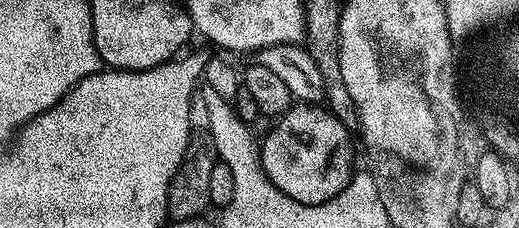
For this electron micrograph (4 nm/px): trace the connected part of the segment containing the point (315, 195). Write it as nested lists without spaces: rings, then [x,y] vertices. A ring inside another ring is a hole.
[[[296,102],[286,113],[278,116],[276,123],[279,124],[267,136],[262,136],[259,149],[269,181],[273,181],[273,185],[277,185],[281,193],[305,205],[321,205],[325,200],[337,197],[337,193],[341,193],[349,185],[356,170],[355,147],[351,144],[352,132],[326,106],[316,105],[314,102]]]

